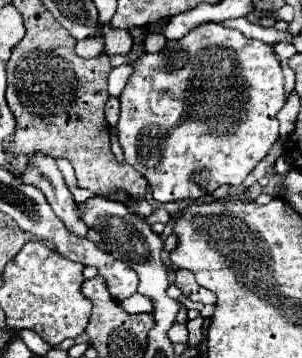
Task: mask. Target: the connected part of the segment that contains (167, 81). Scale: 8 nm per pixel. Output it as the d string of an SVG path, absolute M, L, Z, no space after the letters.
M205 23L205 25L199 25L197 29L189 31L179 41L167 41L163 51L159 51L155 55L145 53L137 61L133 61L133 65L135 65L135 73L129 77L129 81L123 89L123 99L119 97L121 117L117 123L117 135L119 135L119 143L123 147L123 153L125 153L125 161L129 165L133 165L147 179L151 197L155 201L169 203L169 201L181 201L181 199L199 199L203 195L213 193L221 185L241 185L243 179L255 169L255 165L269 153L273 143L279 139L277 111L285 103L285 91L283 91L283 71L281 71L281 65L279 65L277 55L273 53L271 45L267 45L263 41L247 39L243 33L239 33L235 29L227 29L223 25Z

